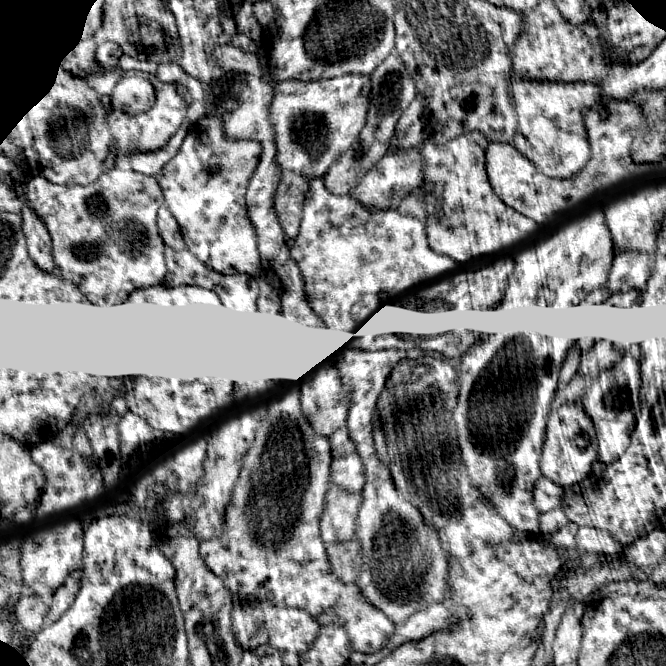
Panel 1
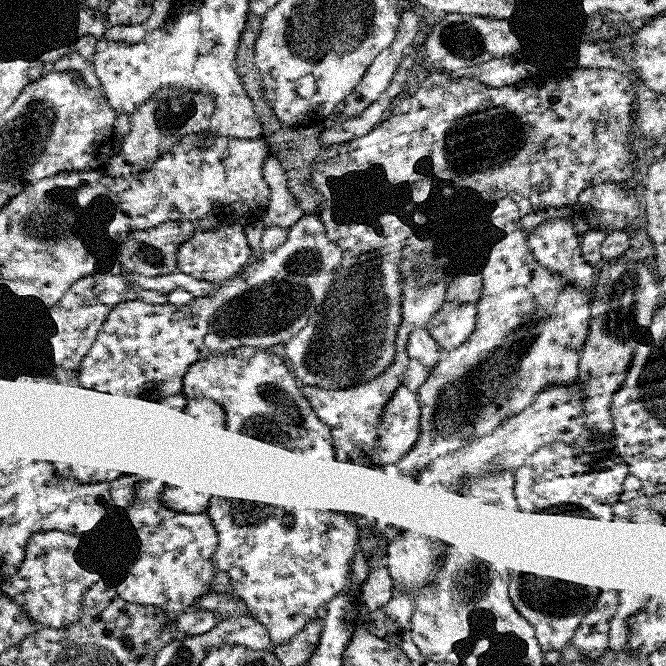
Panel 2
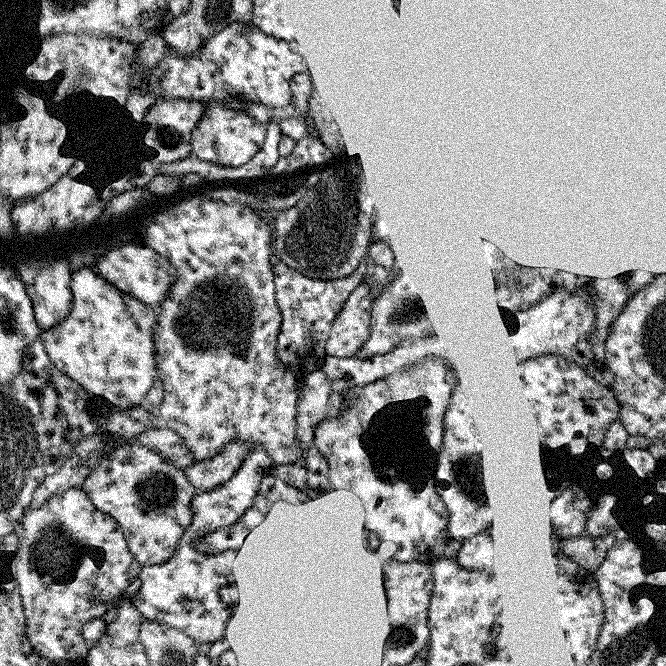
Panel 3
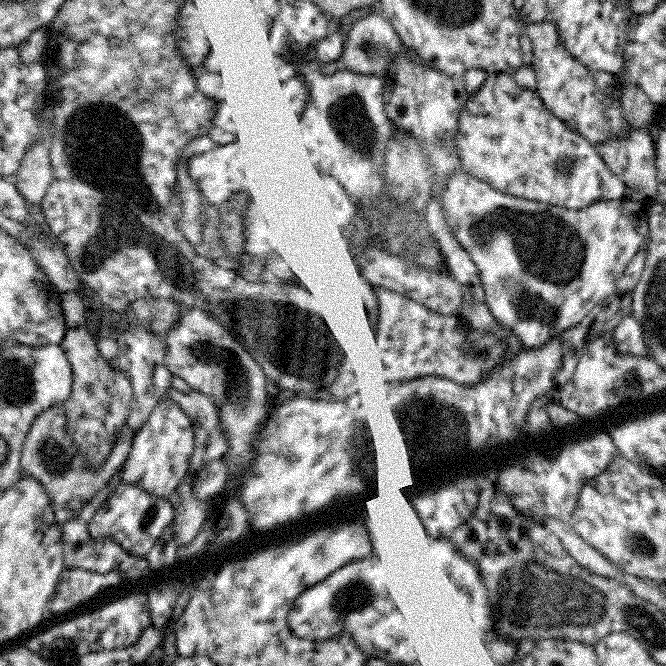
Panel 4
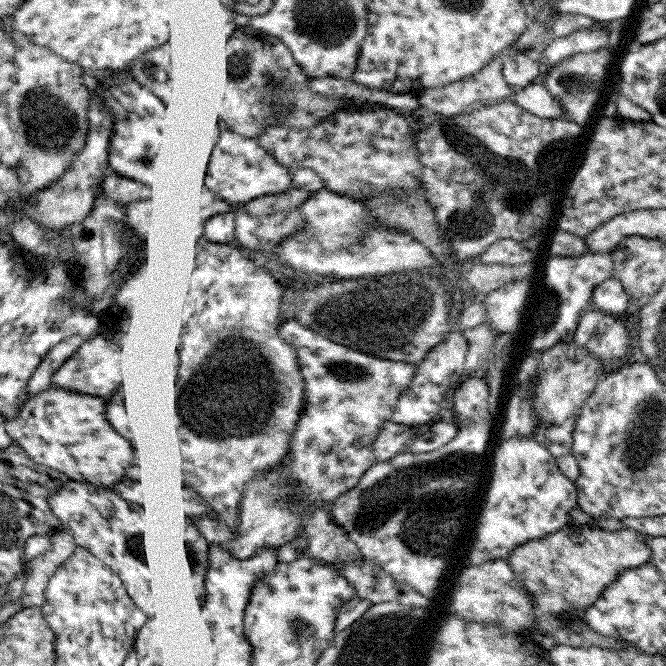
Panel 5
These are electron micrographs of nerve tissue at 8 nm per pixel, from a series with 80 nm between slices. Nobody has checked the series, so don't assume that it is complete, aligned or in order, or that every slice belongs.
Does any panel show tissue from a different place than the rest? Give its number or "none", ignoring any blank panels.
none

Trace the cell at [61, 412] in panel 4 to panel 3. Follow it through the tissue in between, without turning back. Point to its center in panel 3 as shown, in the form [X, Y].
[213, 5]

